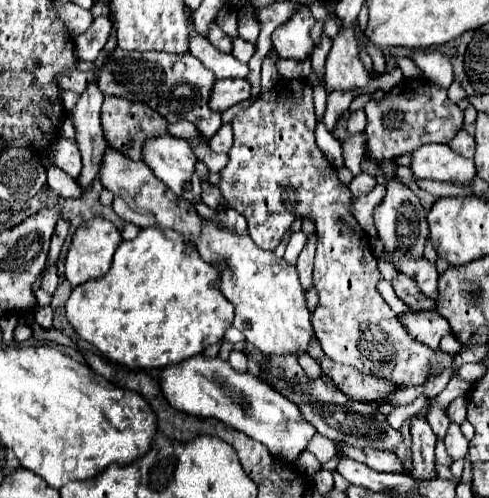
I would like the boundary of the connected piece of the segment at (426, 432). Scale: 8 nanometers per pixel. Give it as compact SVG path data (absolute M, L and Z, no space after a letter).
M412 417L412 479L416 481L432 481L438 477L436 473L436 459L434 459L434 447L436 447L436 435L426 419Z

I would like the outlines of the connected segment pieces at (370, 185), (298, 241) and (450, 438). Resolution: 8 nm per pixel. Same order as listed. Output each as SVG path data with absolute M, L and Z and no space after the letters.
M360 173L358 177L352 179L350 189L354 191L354 197L358 197L358 195L362 195L362 193L370 193L370 191L374 189L374 185L376 185L376 179L374 179L372 175L368 175L368 173Z
M301 230L291 235L283 257L291 265L296 265L298 255L306 243L305 237Z
M450 423L448 433L446 433L446 439L444 439L444 445L446 445L446 451L448 451L448 455L450 455L452 459L466 457L466 453L468 453L468 441L466 441L466 437L462 435L460 425Z

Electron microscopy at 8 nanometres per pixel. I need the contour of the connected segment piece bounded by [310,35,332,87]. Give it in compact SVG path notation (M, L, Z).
M322 35L322 45L316 47L316 49L312 51L312 55L310 55L314 73L316 73L316 77L320 79L322 87L324 87L324 63L326 63L326 55L328 55L328 51L330 51L330 45L332 45L332 39L330 39L328 35Z

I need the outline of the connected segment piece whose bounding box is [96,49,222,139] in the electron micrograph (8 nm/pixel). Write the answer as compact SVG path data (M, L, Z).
M116 49L110 59L106 59L104 67L96 73L98 87L104 95L114 95L128 99L132 103L144 103L164 115L168 123L176 123L180 119L190 121L190 103L192 103L192 121L202 135L208 139L220 129L220 115L210 111L208 99L214 83L214 73L206 69L192 55L172 55L172 53L138 53L138 51L122 51Z

